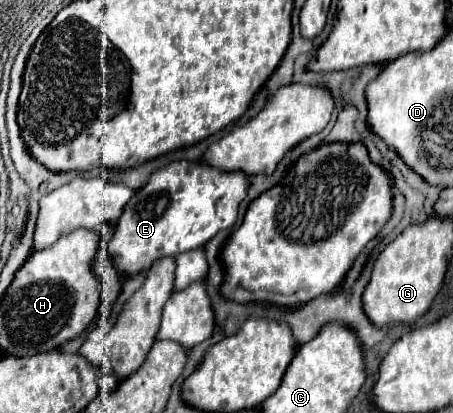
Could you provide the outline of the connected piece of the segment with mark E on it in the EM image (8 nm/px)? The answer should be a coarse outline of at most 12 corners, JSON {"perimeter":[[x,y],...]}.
{"perimeter":[[172,161],[108,241],[122,275],[230,229],[248,177]]}

